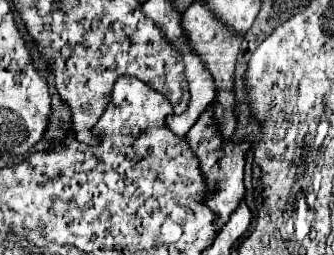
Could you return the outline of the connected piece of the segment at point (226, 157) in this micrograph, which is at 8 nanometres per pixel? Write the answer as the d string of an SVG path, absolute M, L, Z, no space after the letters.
M209 106L199 120L193 124L193 128L187 132L187 144L191 146L191 150L195 152L195 156L201 162L201 174L207 186L207 196L203 200L203 204L207 204L209 210L213 210L215 214L215 236L221 232L221 228L227 224L227 218L237 210L237 206L243 200L245 188L243 188L243 166L245 166L245 152L249 150L249 144L225 144L221 142L221 138L217 136L215 130L215 122L211 120L211 112L213 108Z

